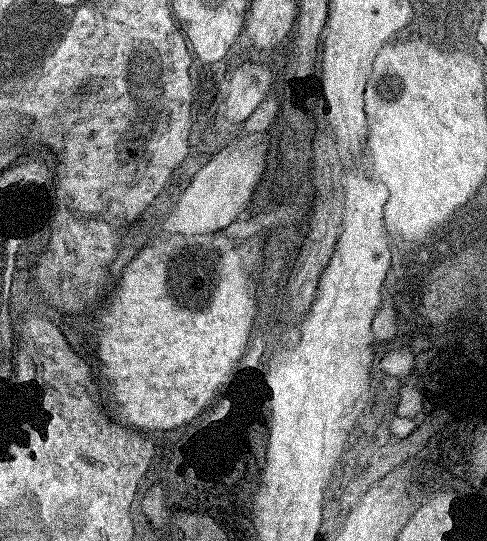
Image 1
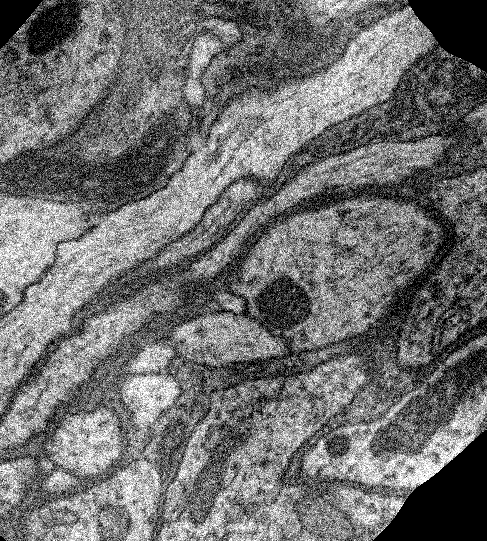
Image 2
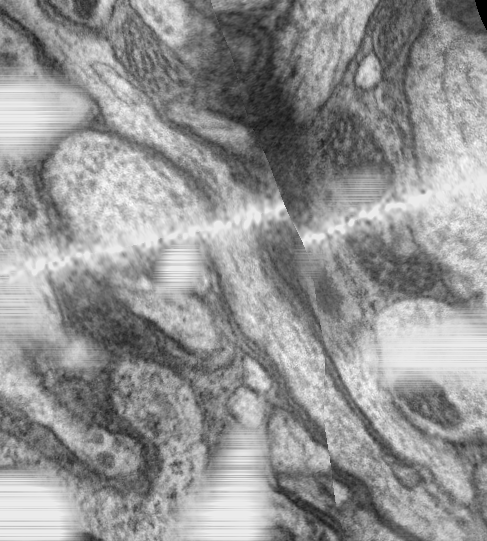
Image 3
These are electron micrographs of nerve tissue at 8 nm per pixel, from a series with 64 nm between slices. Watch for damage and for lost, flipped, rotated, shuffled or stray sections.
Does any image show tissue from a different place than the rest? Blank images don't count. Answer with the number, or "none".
none

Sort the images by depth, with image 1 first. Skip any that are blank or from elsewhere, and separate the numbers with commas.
1, 2, 3

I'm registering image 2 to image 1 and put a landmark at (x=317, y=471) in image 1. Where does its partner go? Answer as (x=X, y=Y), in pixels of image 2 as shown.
(x=322, y=78)

